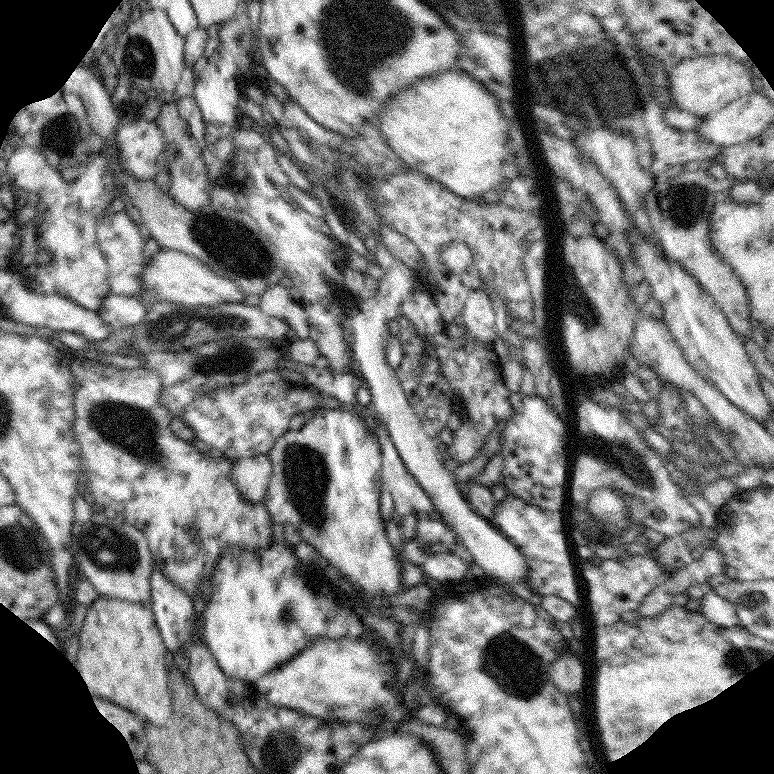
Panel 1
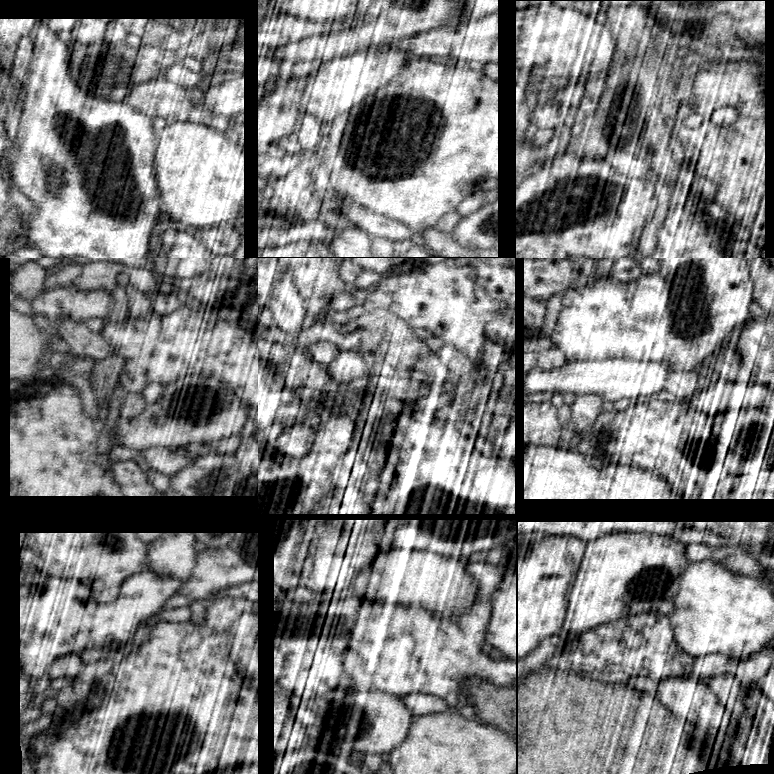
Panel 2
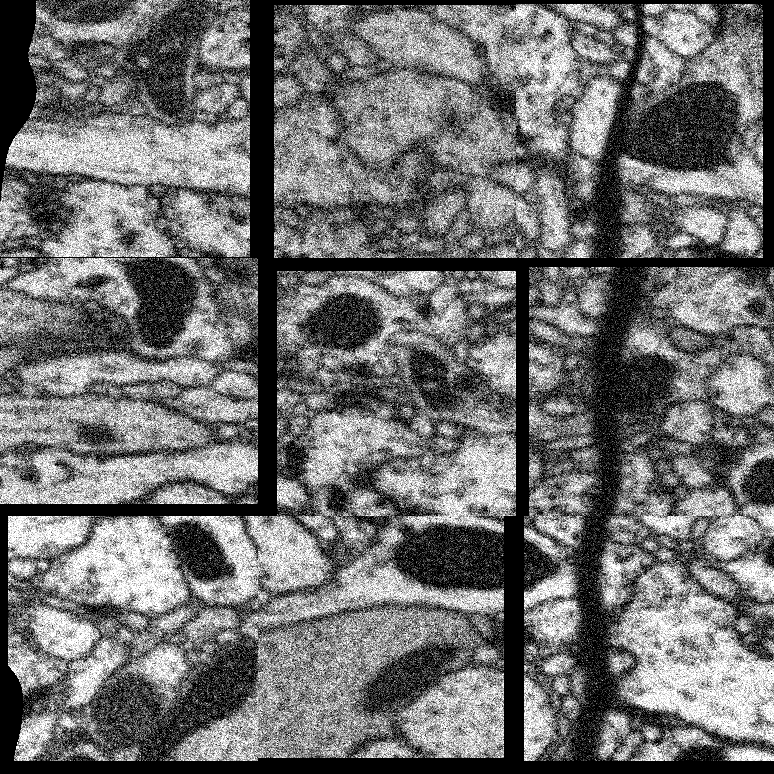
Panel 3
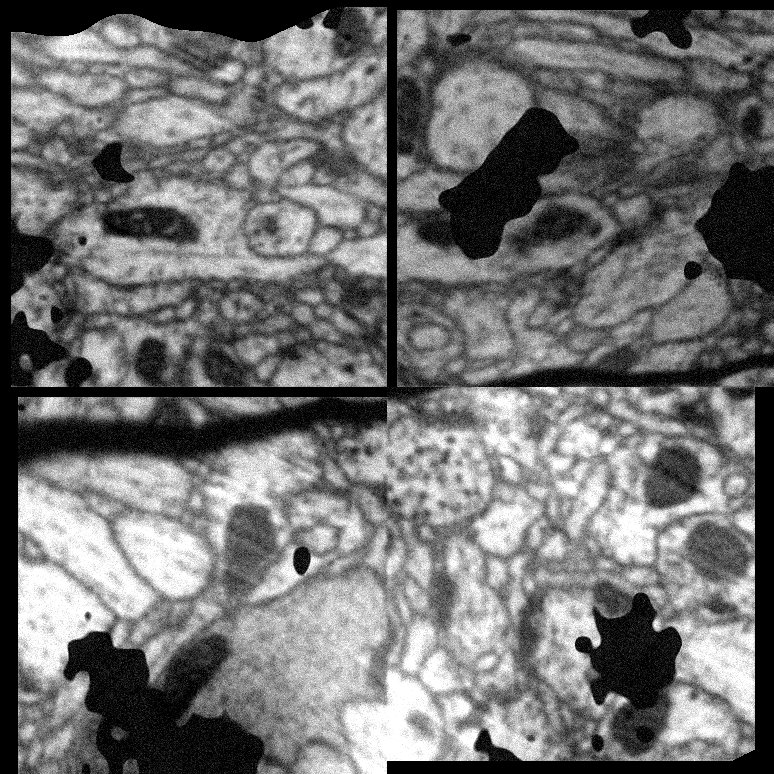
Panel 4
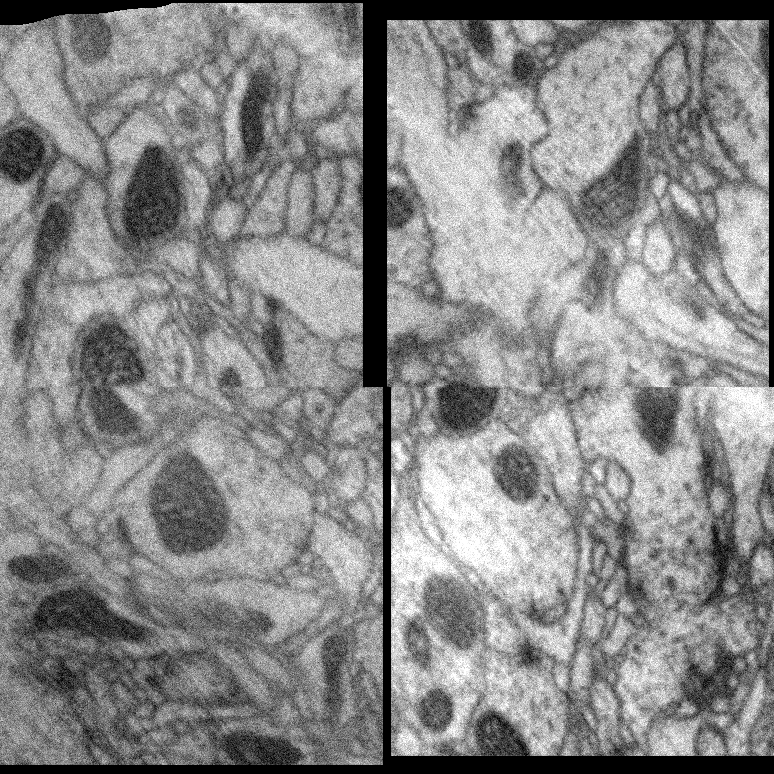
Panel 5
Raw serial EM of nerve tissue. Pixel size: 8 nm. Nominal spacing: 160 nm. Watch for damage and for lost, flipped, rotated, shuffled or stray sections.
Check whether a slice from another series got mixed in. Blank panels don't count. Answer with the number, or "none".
5

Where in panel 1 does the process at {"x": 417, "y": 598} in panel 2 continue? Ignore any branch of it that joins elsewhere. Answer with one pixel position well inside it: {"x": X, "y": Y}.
{"x": 253, "y": 475}

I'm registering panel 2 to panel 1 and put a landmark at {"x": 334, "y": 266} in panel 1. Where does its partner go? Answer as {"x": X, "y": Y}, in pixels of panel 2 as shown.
{"x": 251, "y": 347}

